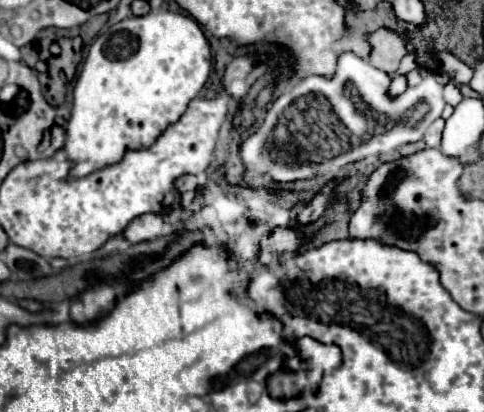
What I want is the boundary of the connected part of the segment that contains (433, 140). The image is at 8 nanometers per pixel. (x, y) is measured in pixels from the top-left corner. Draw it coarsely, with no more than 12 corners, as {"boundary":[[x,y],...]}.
{"boundary":[[437,119],[425,131],[423,141],[439,147],[445,121]]}

